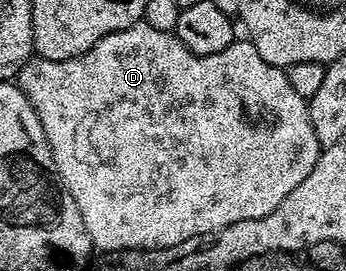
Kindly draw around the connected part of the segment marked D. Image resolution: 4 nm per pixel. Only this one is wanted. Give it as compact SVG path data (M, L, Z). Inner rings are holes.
M144 21L135 26L124 28L120 32L112 32L104 36L87 54L68 60L48 60L31 56L16 75L16 85L26 94L32 104L34 115L44 128L44 136L50 145L54 167L58 169L60 180L76 200L76 208L80 208L80 216L84 216L84 228L88 228L88 236L92 236L95 251L117 252L119 250L155 250L168 248L172 244L180 244L180 240L192 240L192 236L200 236L204 232L212 232L216 228L224 228L228 224L236 224L236 220L252 220L260 216L268 216L272 208L312 172L316 164L320 147L312 132L310 123L310 107L307 99L290 83L285 69L268 64L260 52L249 40L235 40L224 52L215 54L194 54L178 39L177 34L160 32L160 28L152 28Z

